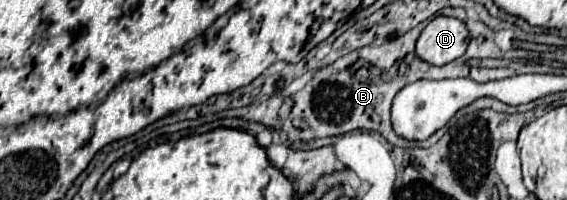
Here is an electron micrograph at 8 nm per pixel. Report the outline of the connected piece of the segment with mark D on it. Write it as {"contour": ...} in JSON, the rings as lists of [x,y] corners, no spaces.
{"contour":[[[435,16],[417,40],[417,56],[433,66],[445,66],[467,50],[469,30],[457,18]]]}

